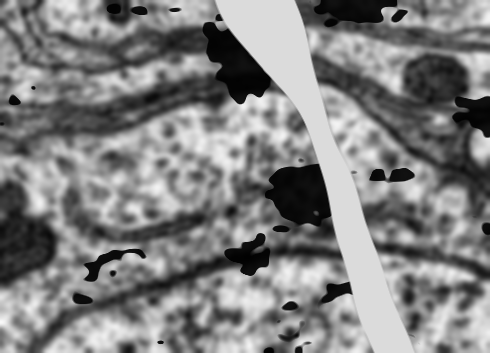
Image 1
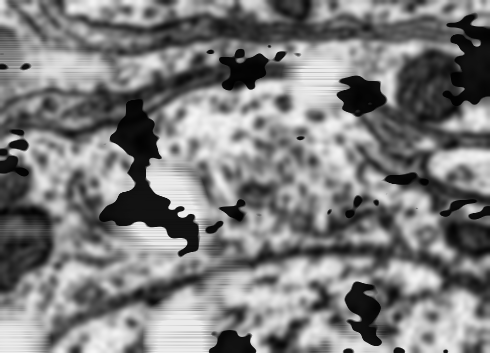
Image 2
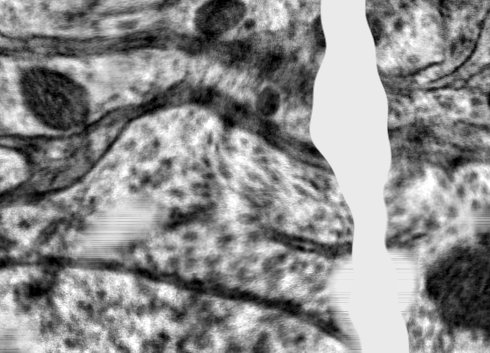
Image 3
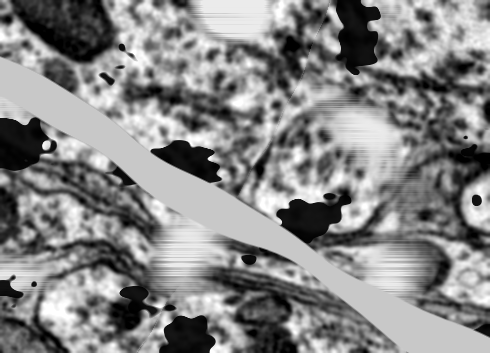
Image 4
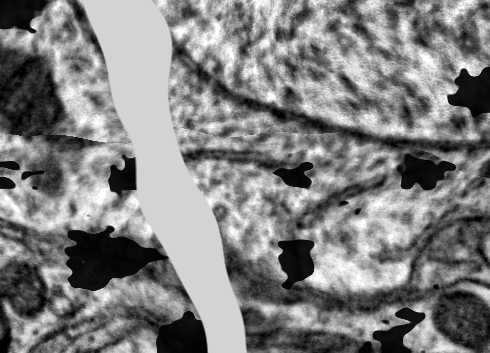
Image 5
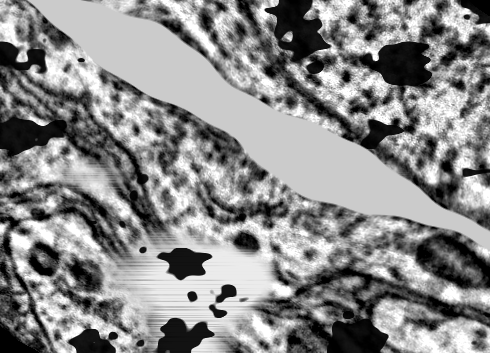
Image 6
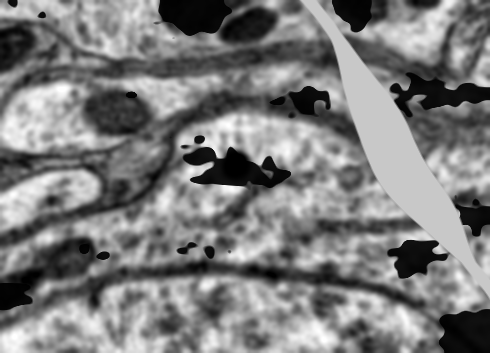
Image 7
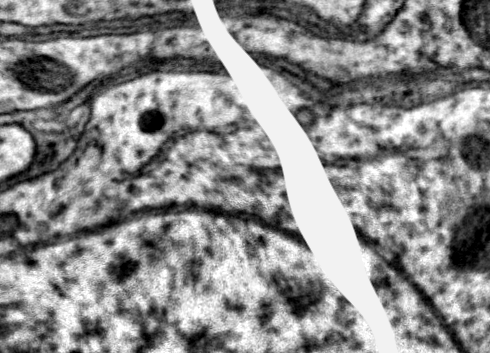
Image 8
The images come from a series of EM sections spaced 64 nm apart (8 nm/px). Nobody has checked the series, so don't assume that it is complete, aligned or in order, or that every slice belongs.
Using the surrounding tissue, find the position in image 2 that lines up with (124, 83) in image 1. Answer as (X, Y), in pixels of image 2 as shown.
(160, 63)

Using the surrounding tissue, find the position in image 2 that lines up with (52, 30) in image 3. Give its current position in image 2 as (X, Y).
(415, 14)

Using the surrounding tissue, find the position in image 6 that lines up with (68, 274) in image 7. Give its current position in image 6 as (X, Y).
(454, 244)

